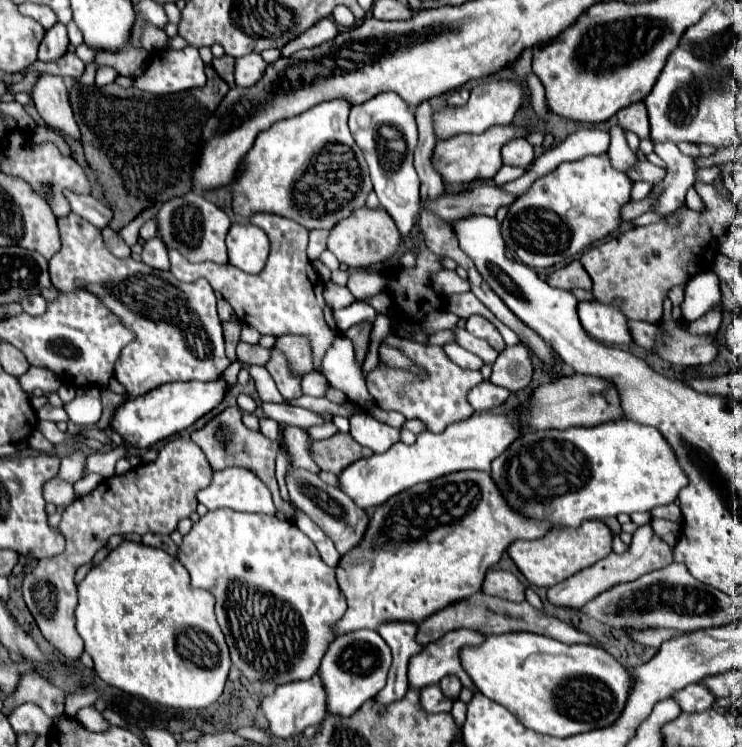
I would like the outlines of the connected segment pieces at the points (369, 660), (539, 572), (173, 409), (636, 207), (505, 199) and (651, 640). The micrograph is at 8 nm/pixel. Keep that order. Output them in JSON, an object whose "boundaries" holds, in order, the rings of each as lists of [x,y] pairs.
{"boundaries":[[[[360,629],[348,635],[336,637],[328,645],[328,651],[322,657],[322,665],[318,669],[318,675],[326,691],[326,701],[328,701],[326,713],[340,715],[340,717],[354,715],[362,703],[372,699],[386,685],[390,661],[392,661],[390,649],[386,641],[380,641],[380,635],[376,631]]],[[[584,521],[578,529],[558,529],[550,531],[542,539],[534,541],[514,541],[514,545],[508,547],[508,555],[514,559],[518,569],[524,573],[524,577],[536,585],[536,587],[552,587],[570,575],[594,565],[596,561],[608,557],[612,551],[612,531],[602,521]]],[[[216,379],[210,383],[200,383],[200,381],[166,383],[158,389],[148,391],[146,395],[126,399],[122,405],[118,405],[112,413],[110,429],[116,431],[128,445],[136,449],[148,449],[156,445],[158,441],[190,427],[198,417],[214,409],[222,401],[226,389],[228,387],[222,379]]],[[[648,195],[646,199],[642,199],[642,201],[630,201],[630,203],[626,203],[626,205],[622,207],[622,211],[620,211],[620,219],[622,219],[622,221],[636,219],[636,217],[640,217],[642,213],[650,211],[650,205],[652,205],[650,195]]],[[[480,185],[460,195],[444,193],[440,199],[432,201],[430,207],[438,217],[444,217],[446,221],[458,221],[458,219],[472,217],[472,215],[495,217],[500,207],[514,203],[514,201],[516,201],[516,195],[506,193],[500,187]]],[[[644,629],[644,633],[628,633],[628,637],[644,647],[654,647],[658,649],[664,641],[680,635],[680,631],[674,629]]]]}

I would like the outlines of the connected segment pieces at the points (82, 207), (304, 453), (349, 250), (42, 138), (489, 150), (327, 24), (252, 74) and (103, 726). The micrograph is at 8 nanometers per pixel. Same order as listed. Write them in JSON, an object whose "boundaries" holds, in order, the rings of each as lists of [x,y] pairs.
{"boundaries":[[[[64,189],[64,197],[68,197],[72,213],[76,213],[78,217],[90,221],[98,229],[104,229],[108,225],[112,217],[110,209],[104,203],[100,203],[98,199],[94,199],[92,195],[80,195],[80,193],[72,193]]],[[[284,427],[284,445],[288,447],[288,451],[292,455],[292,465],[318,473],[320,471],[318,465],[308,455],[308,443],[310,443],[310,437],[304,429]]],[[[356,209],[352,217],[340,221],[328,237],[328,249],[338,257],[340,263],[348,267],[366,267],[378,261],[390,259],[400,247],[400,233],[396,229],[396,223],[384,209]]],[[[36,127],[34,135],[32,135],[32,141],[34,141],[36,145],[54,143],[54,145],[60,149],[60,153],[64,153],[64,155],[68,155],[68,153],[70,153],[70,149],[68,149],[68,145],[66,145],[64,137],[62,137],[58,131],[54,131],[54,129],[48,129],[48,127]]],[[[498,125],[484,131],[482,135],[458,135],[458,137],[438,141],[432,153],[432,167],[450,185],[466,185],[476,179],[492,179],[496,171],[502,167],[500,149],[504,141],[510,141],[514,137],[526,137],[526,135],[528,135],[526,129],[516,129],[512,125],[506,125],[506,127]]],[[[320,19],[316,25],[312,25],[312,29],[308,29],[306,33],[302,33],[294,41],[290,41],[282,49],[282,53],[284,53],[284,57],[288,57],[288,55],[292,55],[292,53],[296,53],[300,49],[312,49],[316,45],[322,45],[326,41],[332,41],[336,35],[338,35],[336,23],[330,21],[330,19]]],[[[250,53],[246,57],[236,59],[236,85],[238,87],[252,87],[260,81],[260,77],[264,75],[264,69],[268,67],[268,63],[260,57],[260,53]]],[[[94,707],[80,709],[78,715],[76,715],[76,719],[78,721],[86,721],[86,729],[90,729],[90,731],[106,731],[108,729],[106,717],[100,711],[96,711]]]]}

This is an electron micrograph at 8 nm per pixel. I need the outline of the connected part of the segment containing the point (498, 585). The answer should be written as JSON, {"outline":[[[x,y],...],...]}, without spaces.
{"outline":[[[488,571],[484,579],[484,593],[488,595],[498,595],[508,601],[520,603],[526,599],[526,587],[520,583],[520,579],[508,571]]]}

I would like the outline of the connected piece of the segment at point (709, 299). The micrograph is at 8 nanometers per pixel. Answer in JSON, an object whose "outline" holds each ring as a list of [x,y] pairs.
{"outline":[[[712,271],[694,277],[688,283],[686,293],[688,295],[682,301],[682,317],[688,323],[700,319],[708,309],[712,309],[722,299],[722,293],[718,289],[718,277]]]}

